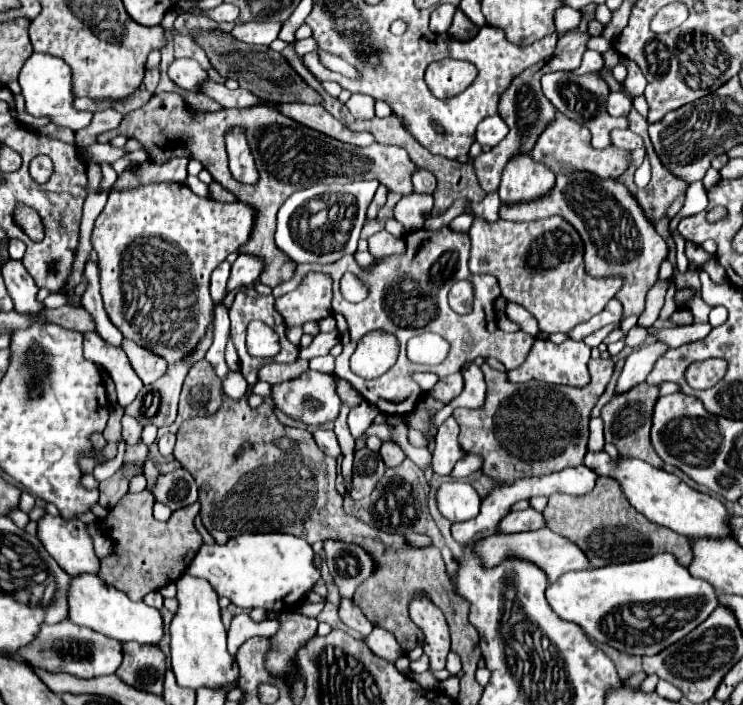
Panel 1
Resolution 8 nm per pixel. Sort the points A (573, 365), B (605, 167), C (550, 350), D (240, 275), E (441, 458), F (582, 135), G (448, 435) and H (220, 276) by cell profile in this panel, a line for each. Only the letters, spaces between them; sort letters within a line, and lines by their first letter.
A C
B F
D
E G
H

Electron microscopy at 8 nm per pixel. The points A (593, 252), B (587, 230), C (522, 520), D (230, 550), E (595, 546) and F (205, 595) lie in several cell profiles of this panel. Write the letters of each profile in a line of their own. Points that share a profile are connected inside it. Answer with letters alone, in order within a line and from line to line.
A B
C
D
E
F

